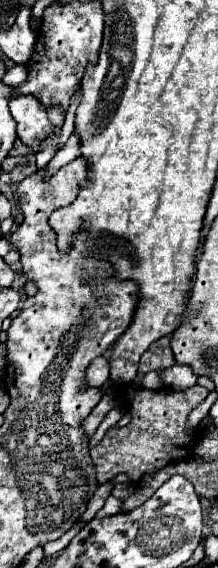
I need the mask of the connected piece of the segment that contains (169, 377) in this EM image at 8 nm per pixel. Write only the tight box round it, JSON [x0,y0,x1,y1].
[160,364,198,388]

